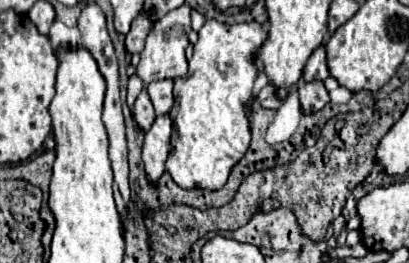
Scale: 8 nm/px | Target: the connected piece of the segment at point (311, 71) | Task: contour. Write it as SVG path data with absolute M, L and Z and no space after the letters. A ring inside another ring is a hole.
M318 47L304 67L304 81L324 81L328 75L330 73L328 73L328 67L326 67L324 47Z

